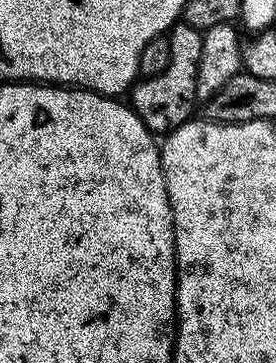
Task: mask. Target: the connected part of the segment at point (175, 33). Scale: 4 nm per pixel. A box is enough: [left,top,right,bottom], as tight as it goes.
[129,21,203,137]

